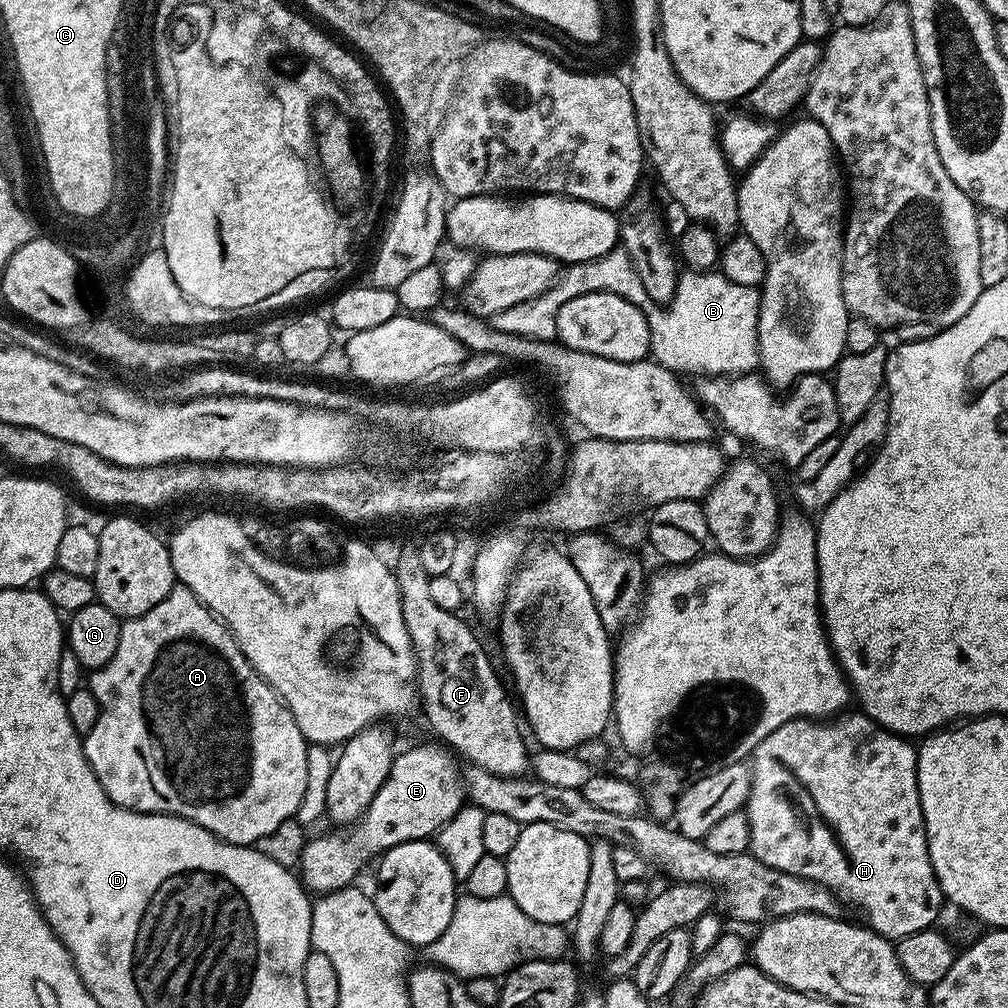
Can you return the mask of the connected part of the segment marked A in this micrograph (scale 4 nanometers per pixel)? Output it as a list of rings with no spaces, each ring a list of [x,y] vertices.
[[[183,586],[173,587],[170,594],[166,594],[166,598],[162,598],[162,602],[158,602],[158,606],[154,606],[150,610],[146,610],[146,614],[141,616],[133,616],[125,619],[120,625],[120,637],[118,638],[118,650],[114,650],[114,658],[110,658],[110,662],[106,666],[95,669],[91,673],[92,676],[87,677],[86,687],[94,694],[94,698],[98,700],[100,713],[98,720],[94,722],[94,730],[90,730],[83,737],[84,741],[84,756],[90,762],[90,766],[94,770],[94,774],[98,778],[98,782],[102,782],[102,790],[109,796],[112,801],[118,806],[129,808],[135,812],[157,812],[163,816],[181,816],[190,822],[194,822],[198,826],[202,826],[206,830],[210,830],[210,834],[214,834],[220,840],[226,841],[228,844],[242,844],[245,846],[255,846],[258,838],[263,838],[266,834],[271,834],[277,826],[282,826],[282,822],[293,819],[297,815],[296,811],[306,804],[304,795],[306,794],[306,754],[310,747],[307,740],[305,740],[302,730],[298,730],[298,722],[294,722],[294,714],[290,714],[290,710],[284,705],[284,701],[276,695],[273,688],[266,683],[257,672],[252,669],[252,663],[248,661],[242,654],[242,650],[236,645],[236,639],[228,631],[227,626],[224,625],[223,620],[212,615],[212,611],[205,606],[203,602],[193,594],[189,588]]]

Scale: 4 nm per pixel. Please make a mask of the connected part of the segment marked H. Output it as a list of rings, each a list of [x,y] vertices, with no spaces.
[[[848,715],[827,722],[791,720],[751,749],[752,785],[746,805],[750,851],[766,866],[828,885],[845,905],[853,904],[865,912],[867,927],[895,942],[933,927],[940,907],[946,904],[930,862],[918,794],[918,748],[911,739],[888,732],[866,715]]]

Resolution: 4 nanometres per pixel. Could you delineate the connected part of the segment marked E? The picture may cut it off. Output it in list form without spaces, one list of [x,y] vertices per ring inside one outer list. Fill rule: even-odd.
[[[435,743],[416,744],[413,748],[406,749],[405,752],[397,751],[392,757],[390,774],[386,782],[382,782],[378,794],[374,794],[374,802],[370,802],[370,806],[361,814],[359,820],[347,830],[332,830],[336,832],[316,836],[313,840],[311,837],[305,843],[304,853],[298,865],[298,875],[309,893],[323,894],[349,887],[355,881],[352,879],[372,859],[373,863],[381,854],[399,844],[435,837],[458,814],[460,808],[465,806],[466,780],[462,775],[462,768],[460,772],[459,766],[456,765],[457,757],[441,743]]]

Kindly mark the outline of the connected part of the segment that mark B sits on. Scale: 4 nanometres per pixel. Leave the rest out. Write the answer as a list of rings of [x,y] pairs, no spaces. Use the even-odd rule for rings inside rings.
[[[620,246],[596,260],[567,265],[550,290],[538,294],[538,298],[530,298],[530,302],[518,302],[518,306],[494,314],[490,322],[506,334],[518,334],[531,340],[556,340],[558,310],[562,310],[570,298],[595,292],[618,294],[644,311],[650,326],[651,355],[657,364],[666,366],[671,372],[693,372],[696,378],[747,376],[760,368],[760,292],[756,288],[738,286],[738,282],[730,282],[719,270],[684,270],[679,273],[673,300],[661,306],[647,296],[632,260]]]

